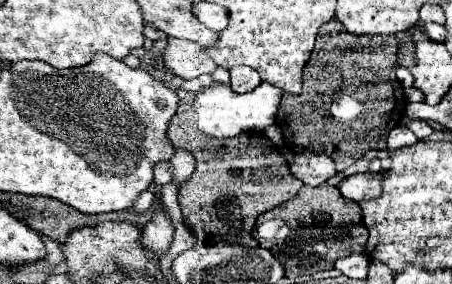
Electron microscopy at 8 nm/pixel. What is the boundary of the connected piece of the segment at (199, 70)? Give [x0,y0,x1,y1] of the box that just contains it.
[164,38,218,80]

